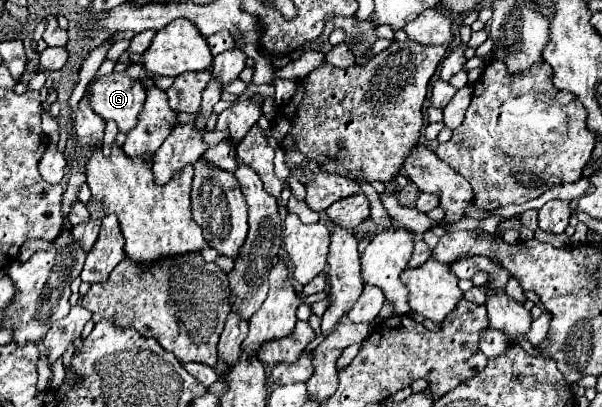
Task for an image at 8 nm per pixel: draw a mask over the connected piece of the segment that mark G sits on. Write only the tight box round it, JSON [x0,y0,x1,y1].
[87,72,147,134]

